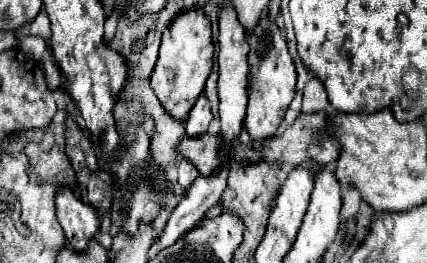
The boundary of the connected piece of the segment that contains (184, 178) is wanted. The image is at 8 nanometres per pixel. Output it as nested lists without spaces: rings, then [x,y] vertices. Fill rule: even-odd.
[[[179,159],[177,171],[179,171],[179,185],[181,185],[183,189],[189,189],[189,185],[191,185],[191,183],[197,179],[197,175],[199,175],[199,171],[195,169],[195,165],[193,165],[191,161],[187,161],[187,159]]]

